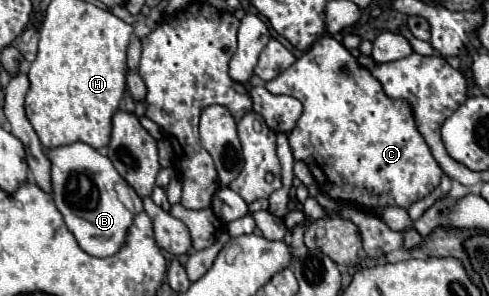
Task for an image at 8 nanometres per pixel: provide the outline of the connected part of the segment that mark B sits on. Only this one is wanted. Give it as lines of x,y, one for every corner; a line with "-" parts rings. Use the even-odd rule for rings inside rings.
74,142
68,146
58,146
44,150
50,160
50,178
52,178
52,196
56,208
60,210
68,230
74,234
78,246
92,256
112,256
122,248
122,240
126,240
126,228
134,214
142,212
142,200
128,186
128,182
116,172
112,162
94,150
88,144
-
116,184
122,184
132,200
132,210
118,198

